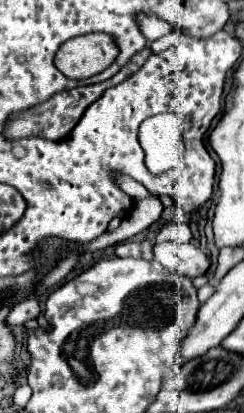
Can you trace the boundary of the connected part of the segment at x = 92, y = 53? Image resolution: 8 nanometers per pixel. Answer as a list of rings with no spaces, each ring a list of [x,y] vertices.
[[[85,34],[67,40],[57,56],[55,66],[73,80],[85,80],[109,68],[119,56],[117,42],[109,34]]]

